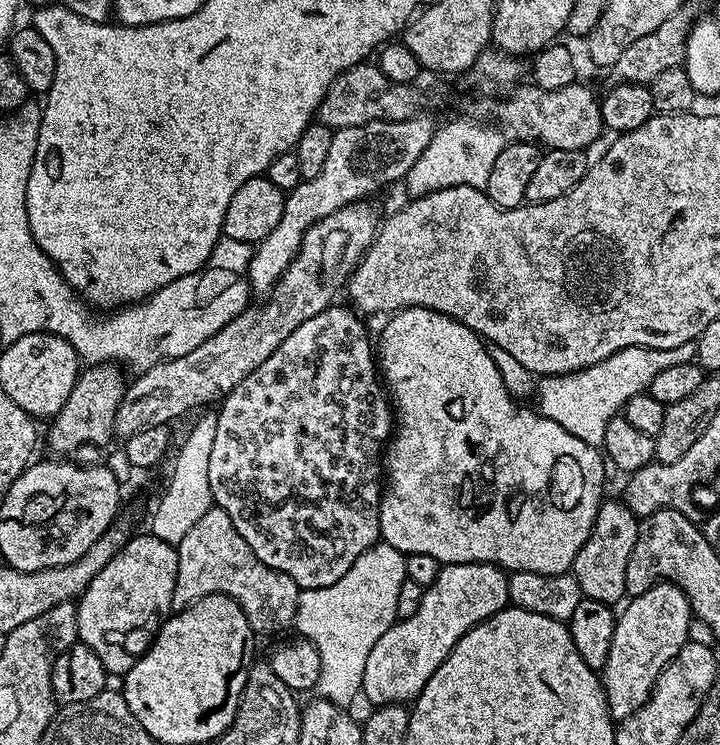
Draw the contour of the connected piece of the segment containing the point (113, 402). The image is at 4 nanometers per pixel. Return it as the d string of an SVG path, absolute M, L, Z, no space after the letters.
M115 363L89 365L83 369L74 384L65 406L51 419L46 440L53 455L59 457L72 456L85 444L93 444L104 448L115 435L118 406L127 388L127 379L121 373L121 367Z

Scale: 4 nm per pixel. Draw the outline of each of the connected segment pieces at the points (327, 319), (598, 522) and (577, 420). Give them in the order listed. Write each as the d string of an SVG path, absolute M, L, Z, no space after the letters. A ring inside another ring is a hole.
M330 306L322 310L322 314L314 314L254 374L242 378L238 386L229 396L225 396L219 405L220 412L215 413L216 433L214 447L210 449L210 494L213 505L226 514L230 514L230 522L234 522L234 530L246 538L246 546L258 554L266 566L294 578L294 582L301 590L306 588L321 588L338 582L358 562L358 558L366 550L370 550L380 540L380 498L382 495L382 457L386 452L386 445L390 440L390 433L394 428L394 412L390 407L389 397L382 387L381 377L378 375L378 360L374 355L374 340L368 337L364 324L359 315L351 307L336 308Z
M605 499L594 518L594 526L570 569L572 576L578 578L585 597L603 604L619 605L626 596L626 566L630 563L630 553L634 542L638 542L640 520L624 503L623 499ZM620 600L620 601L619 601Z
M695 343L683 344L677 348L623 348L610 358L580 372L567 372L561 376L546 376L538 384L538 411L541 416L558 422L574 438L582 438L591 448L603 449L606 426L610 418L621 415L624 404L634 394L647 392L650 382L662 370L678 366L678 362L693 362L696 358Z

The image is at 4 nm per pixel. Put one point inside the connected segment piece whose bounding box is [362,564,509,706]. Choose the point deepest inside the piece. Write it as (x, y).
(404, 659)

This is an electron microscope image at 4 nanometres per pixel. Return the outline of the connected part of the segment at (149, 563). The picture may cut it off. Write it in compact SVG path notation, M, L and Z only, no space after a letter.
M145 534L133 535L127 544L98 570L94 582L86 586L86 590L78 597L76 604L76 617L78 618L78 630L76 631L79 643L90 646L94 654L98 654L102 666L113 677L122 678L132 669L133 653L124 649L124 639L140 632L163 608L172 608L172 595L178 578L178 553L173 545L162 542L157 536Z

